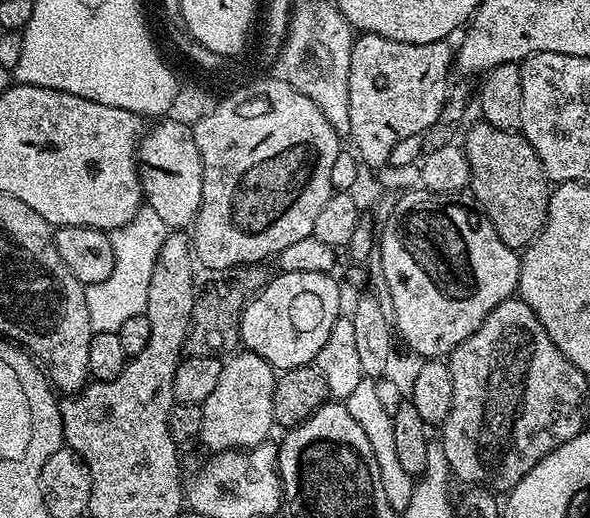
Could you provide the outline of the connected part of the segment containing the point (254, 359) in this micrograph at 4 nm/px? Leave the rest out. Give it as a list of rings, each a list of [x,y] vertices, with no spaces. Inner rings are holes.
[[[242,349],[241,354],[234,356],[230,362],[226,361],[219,372],[219,385],[207,396],[207,400],[201,403],[203,412],[203,424],[199,442],[202,442],[209,452],[224,452],[238,448],[258,446],[260,442],[270,437],[269,429],[274,429],[273,401],[275,400],[275,384],[279,377],[278,371],[261,354],[254,354],[251,350]]]

